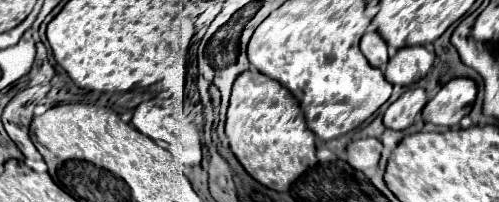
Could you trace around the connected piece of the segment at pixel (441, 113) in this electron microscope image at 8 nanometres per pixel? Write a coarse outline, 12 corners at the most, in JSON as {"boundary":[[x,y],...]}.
{"boundary":[[454,78],[424,106],[422,118],[456,126],[476,100],[472,78]]}

